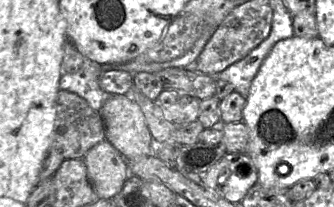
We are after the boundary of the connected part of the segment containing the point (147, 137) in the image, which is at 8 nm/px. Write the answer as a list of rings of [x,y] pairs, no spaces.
[[[112,95],[103,105],[101,114],[106,140],[126,160],[153,155],[156,141],[136,102],[126,95]]]

